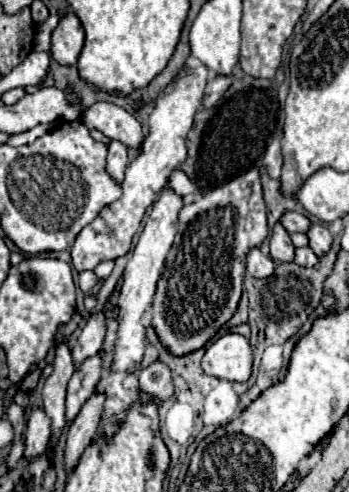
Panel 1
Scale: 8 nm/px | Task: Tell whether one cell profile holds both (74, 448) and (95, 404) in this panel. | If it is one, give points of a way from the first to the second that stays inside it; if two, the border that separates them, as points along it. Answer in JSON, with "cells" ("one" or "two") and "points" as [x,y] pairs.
{"cells":"one","points":[[85,426]]}

